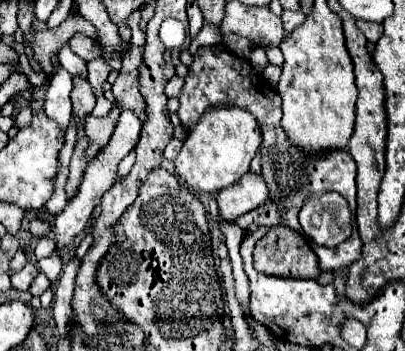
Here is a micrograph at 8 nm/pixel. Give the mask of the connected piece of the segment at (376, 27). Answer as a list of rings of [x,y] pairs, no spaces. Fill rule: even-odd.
[[[357,20],[357,26],[359,26],[359,30],[365,34],[365,38],[369,42],[377,42],[381,38],[381,32],[383,32],[381,24],[371,24],[367,20]]]

